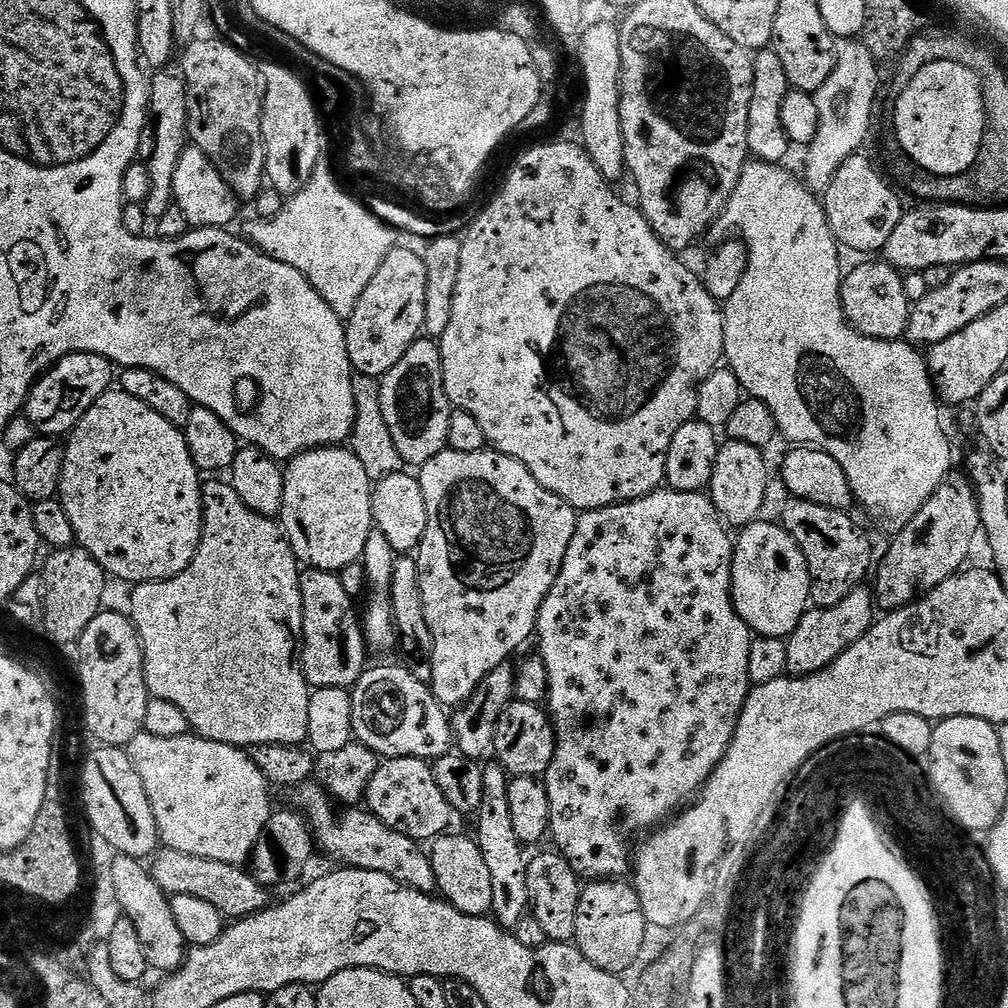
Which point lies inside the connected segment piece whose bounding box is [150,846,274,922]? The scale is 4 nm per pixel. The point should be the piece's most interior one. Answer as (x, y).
(232, 890)

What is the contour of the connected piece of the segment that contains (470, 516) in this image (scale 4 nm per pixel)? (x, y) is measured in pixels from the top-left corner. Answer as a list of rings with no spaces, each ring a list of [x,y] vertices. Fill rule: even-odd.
[[[445,450],[434,458],[430,458],[430,462],[423,464],[419,469],[418,479],[422,486],[422,498],[426,498],[426,514],[428,515],[426,534],[418,549],[416,565],[420,575],[422,606],[426,610],[426,622],[430,625],[430,634],[434,638],[430,687],[439,704],[443,704],[445,709],[455,710],[471,698],[474,690],[478,690],[482,678],[486,678],[490,674],[490,670],[509,663],[513,659],[511,656],[528,639],[533,639],[542,604],[546,602],[546,596],[550,594],[550,590],[562,570],[562,562],[566,558],[570,538],[574,538],[578,512],[577,509],[571,508],[565,500],[558,498],[553,492],[541,486],[534,478],[534,474],[530,474],[530,470],[526,470],[526,466],[522,466],[522,462],[509,456],[503,456],[501,452],[495,450],[485,450],[474,454]]]

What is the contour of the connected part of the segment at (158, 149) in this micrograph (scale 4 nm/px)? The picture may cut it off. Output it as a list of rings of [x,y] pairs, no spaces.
[[[172,70],[153,71],[148,85],[148,102],[154,128],[156,124],[156,137],[152,140],[152,153],[146,157],[152,189],[147,200],[143,203],[143,207],[149,217],[158,218],[168,208],[173,207],[172,182],[174,180],[174,170],[178,168],[178,158],[182,156],[184,149],[189,147],[190,144],[188,139],[186,86],[183,79]]]

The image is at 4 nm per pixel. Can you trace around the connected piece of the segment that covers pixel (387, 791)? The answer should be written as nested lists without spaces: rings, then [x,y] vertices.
[[[394,756],[380,763],[374,778],[370,778],[366,808],[382,823],[390,826],[390,830],[406,834],[406,838],[417,842],[432,842],[445,835],[454,819],[450,802],[446,802],[442,790],[438,790],[438,782],[434,782],[431,763],[418,758]]]

